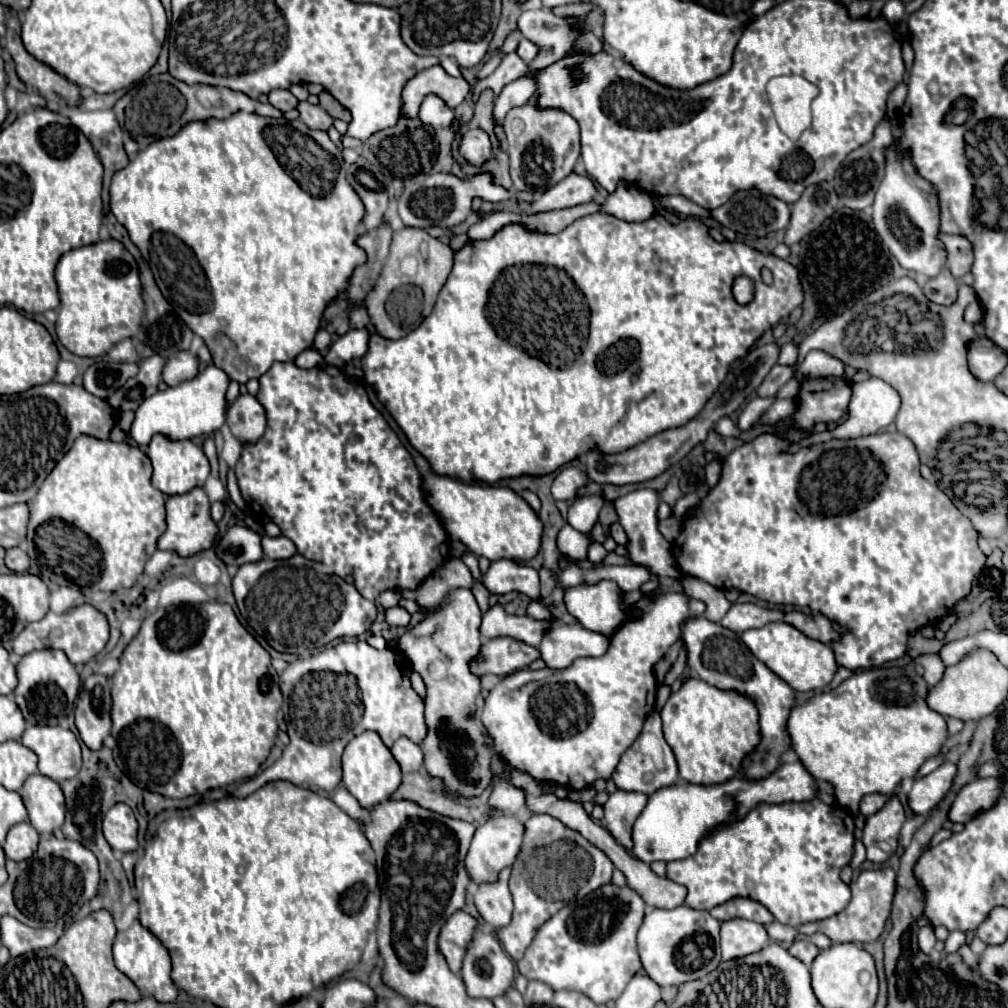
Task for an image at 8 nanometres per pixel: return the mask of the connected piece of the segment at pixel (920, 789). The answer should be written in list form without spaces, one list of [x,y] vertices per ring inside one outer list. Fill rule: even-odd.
[[[945,760],[937,770],[929,776],[919,778],[913,782],[913,788],[907,794],[907,804],[917,816],[927,816],[939,802],[947,796],[953,786],[953,778],[957,774],[957,766]]]

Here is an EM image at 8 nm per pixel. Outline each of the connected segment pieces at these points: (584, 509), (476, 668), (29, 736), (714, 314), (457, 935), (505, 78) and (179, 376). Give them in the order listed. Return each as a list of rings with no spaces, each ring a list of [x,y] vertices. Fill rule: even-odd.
[[[583,496],[583,498],[577,498],[573,502],[573,506],[569,508],[567,522],[575,530],[579,530],[579,532],[583,530],[587,534],[587,532],[591,532],[593,524],[597,522],[601,506],[603,506],[603,498],[601,496]]]
[[[495,638],[483,644],[479,658],[471,664],[471,670],[479,676],[485,676],[487,672],[507,676],[527,668],[539,658],[541,652],[535,646],[525,646],[525,642],[517,642],[515,638]]]
[[[31,726],[21,740],[39,758],[39,772],[55,782],[73,778],[81,768],[81,746],[71,730],[61,726]]]
[[[595,212],[585,218],[579,218],[577,222],[573,222],[559,234],[537,234],[537,232],[525,230],[523,226],[509,224],[501,228],[493,238],[471,240],[459,252],[455,252],[453,270],[449,274],[447,284],[439,292],[433,312],[421,322],[417,330],[413,330],[405,338],[385,340],[379,334],[373,334],[369,338],[367,354],[361,358],[361,370],[363,370],[363,380],[377,390],[379,400],[383,400],[387,412],[395,418],[395,422],[405,432],[411,446],[429,462],[435,474],[449,474],[449,478],[461,478],[461,480],[465,478],[465,482],[485,482],[485,484],[495,484],[501,478],[547,476],[555,472],[557,468],[561,468],[563,464],[571,462],[593,448],[605,454],[615,454],[635,446],[637,442],[643,442],[645,438],[657,432],[683,426],[685,422],[695,418],[701,406],[705,406],[709,396],[723,382],[727,368],[737,358],[743,358],[763,332],[773,328],[781,318],[789,316],[791,310],[801,306],[801,302],[803,302],[803,292],[799,284],[799,272],[795,266],[787,264],[785,260],[777,256],[757,252],[743,242],[719,244],[709,236],[707,226],[697,218],[685,218],[677,226],[671,226],[661,214],[655,214],[653,218],[645,222],[625,222],[625,220],[613,218],[607,212]],[[763,268],[767,268],[773,274],[771,286],[765,284],[761,278]],[[739,274],[745,274],[755,282],[755,298],[749,306],[739,306],[731,294],[731,280]]]
[[[459,910],[453,916],[449,916],[447,922],[445,922],[445,926],[441,928],[437,946],[439,946],[441,954],[445,956],[449,968],[455,974],[459,974],[459,970],[461,970],[465,946],[471,940],[475,926],[477,926],[477,922],[469,914],[465,914],[465,912]]]
[[[511,52],[511,54],[505,54],[501,64],[497,66],[497,70],[487,76],[485,80],[477,82],[477,86],[473,88],[473,96],[471,96],[471,102],[475,104],[479,100],[479,94],[483,90],[493,90],[493,94],[497,96],[509,82],[517,80],[517,78],[523,78],[525,74],[529,74],[529,66],[523,58],[517,56],[517,52]]]
[[[177,352],[171,360],[167,360],[163,370],[163,382],[167,386],[177,386],[185,380],[191,380],[199,372],[199,360],[191,352]]]

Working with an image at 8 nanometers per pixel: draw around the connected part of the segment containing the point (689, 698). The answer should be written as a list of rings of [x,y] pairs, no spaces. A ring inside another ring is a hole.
[[[689,678],[675,694],[669,696],[661,710],[661,720],[663,720],[663,734],[665,740],[669,742],[677,766],[679,766],[679,776],[689,782],[689,784],[701,784],[701,786],[715,786],[721,782],[731,780],[733,776],[739,774],[741,762],[745,756],[753,754],[755,748],[761,742],[761,732],[757,724],[757,708],[751,700],[737,692],[723,692],[715,686],[709,686],[707,682],[699,678]]]

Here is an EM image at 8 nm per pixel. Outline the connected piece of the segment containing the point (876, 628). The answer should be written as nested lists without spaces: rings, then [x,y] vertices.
[[[879,432],[873,436],[865,436],[859,440],[829,440],[823,444],[813,444],[809,448],[801,448],[795,454],[789,454],[791,442],[781,438],[779,434],[761,434],[755,440],[739,446],[723,460],[723,472],[719,484],[707,492],[707,496],[699,502],[699,506],[683,516],[683,528],[679,536],[673,542],[673,556],[681,568],[683,574],[699,578],[703,582],[709,582],[711,586],[723,590],[723,588],[737,588],[745,594],[751,594],[759,600],[771,602],[771,604],[793,604],[793,606],[809,606],[811,610],[819,610],[829,620],[837,620],[839,624],[847,626],[851,634],[841,636],[841,642],[831,644],[837,664],[845,666],[849,670],[861,670],[861,668],[879,668],[885,662],[897,660],[905,654],[907,634],[915,632],[931,622],[939,622],[945,618],[955,602],[965,598],[971,590],[973,578],[981,572],[985,566],[985,554],[977,546],[979,534],[971,526],[969,518],[965,518],[953,502],[949,502],[949,496],[941,492],[935,484],[927,482],[919,474],[919,456],[909,442],[899,432]]]

